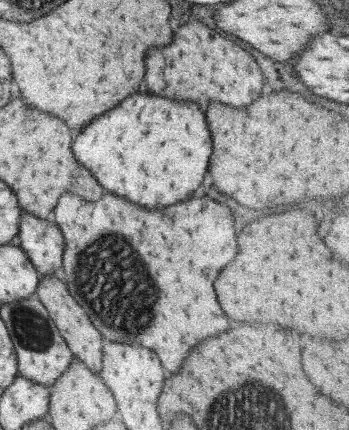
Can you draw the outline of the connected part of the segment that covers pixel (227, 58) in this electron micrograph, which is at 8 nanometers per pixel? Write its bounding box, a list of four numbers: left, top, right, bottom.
[146,21,264,107]

